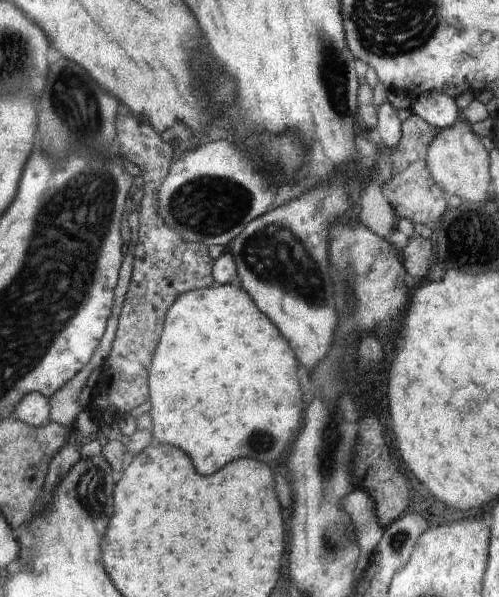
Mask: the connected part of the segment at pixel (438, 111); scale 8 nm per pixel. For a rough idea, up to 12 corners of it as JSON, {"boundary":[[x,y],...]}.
{"boundary":[[437,92],[419,94],[408,108],[439,129],[460,118],[454,99]]}

